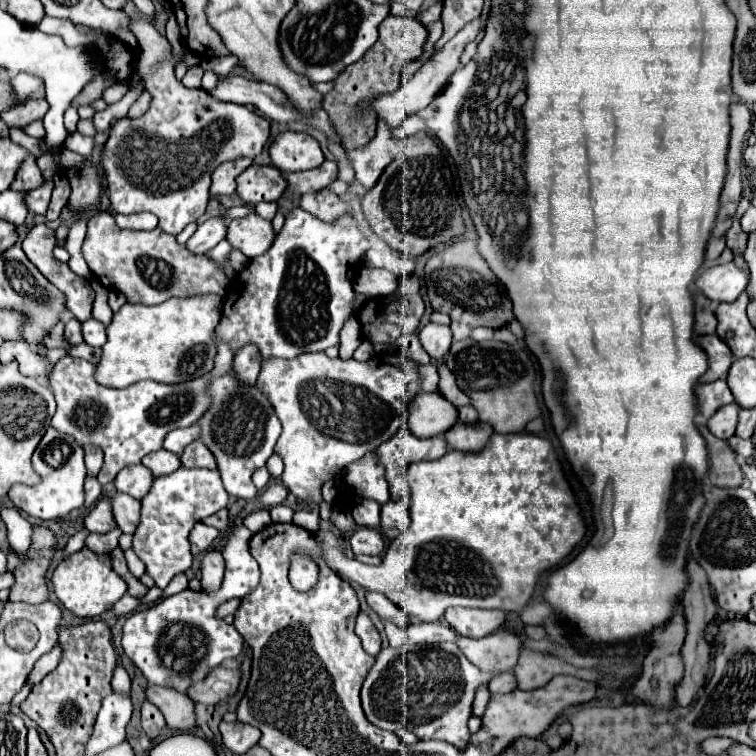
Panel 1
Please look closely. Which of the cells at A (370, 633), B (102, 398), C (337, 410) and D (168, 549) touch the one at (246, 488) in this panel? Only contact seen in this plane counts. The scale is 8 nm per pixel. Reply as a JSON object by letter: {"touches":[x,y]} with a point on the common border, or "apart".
{"A":"apart","B":{"touches":[206,393]},"C":{"touches":[274,413]},"D":{"touches":[222,483]}}

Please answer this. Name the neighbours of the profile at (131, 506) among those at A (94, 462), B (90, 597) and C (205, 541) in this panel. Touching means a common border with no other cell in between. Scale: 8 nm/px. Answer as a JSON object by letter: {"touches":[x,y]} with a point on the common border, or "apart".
{"A":"apart","B":"apart","C":"apart"}

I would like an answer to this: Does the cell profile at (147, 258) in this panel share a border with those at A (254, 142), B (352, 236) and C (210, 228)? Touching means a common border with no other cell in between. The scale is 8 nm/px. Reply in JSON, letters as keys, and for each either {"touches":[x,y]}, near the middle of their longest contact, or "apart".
{"A":{"touches":[166,231]},"B":{"touches":[225,290]},"C":{"touches":[193,252]}}

